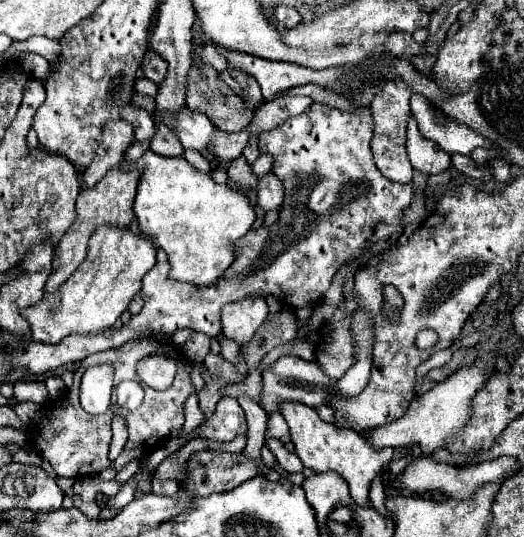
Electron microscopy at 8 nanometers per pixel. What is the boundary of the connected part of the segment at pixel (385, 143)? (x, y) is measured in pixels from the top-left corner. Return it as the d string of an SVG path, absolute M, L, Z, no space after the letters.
M394 78L386 82L386 86L382 88L382 94L378 94L378 98L374 98L374 102L370 104L370 110L374 116L374 138L372 138L374 162L386 178L402 184L412 180L412 164L408 160L406 146L404 146L406 124L410 118L410 96L412 96L412 88L402 78Z

